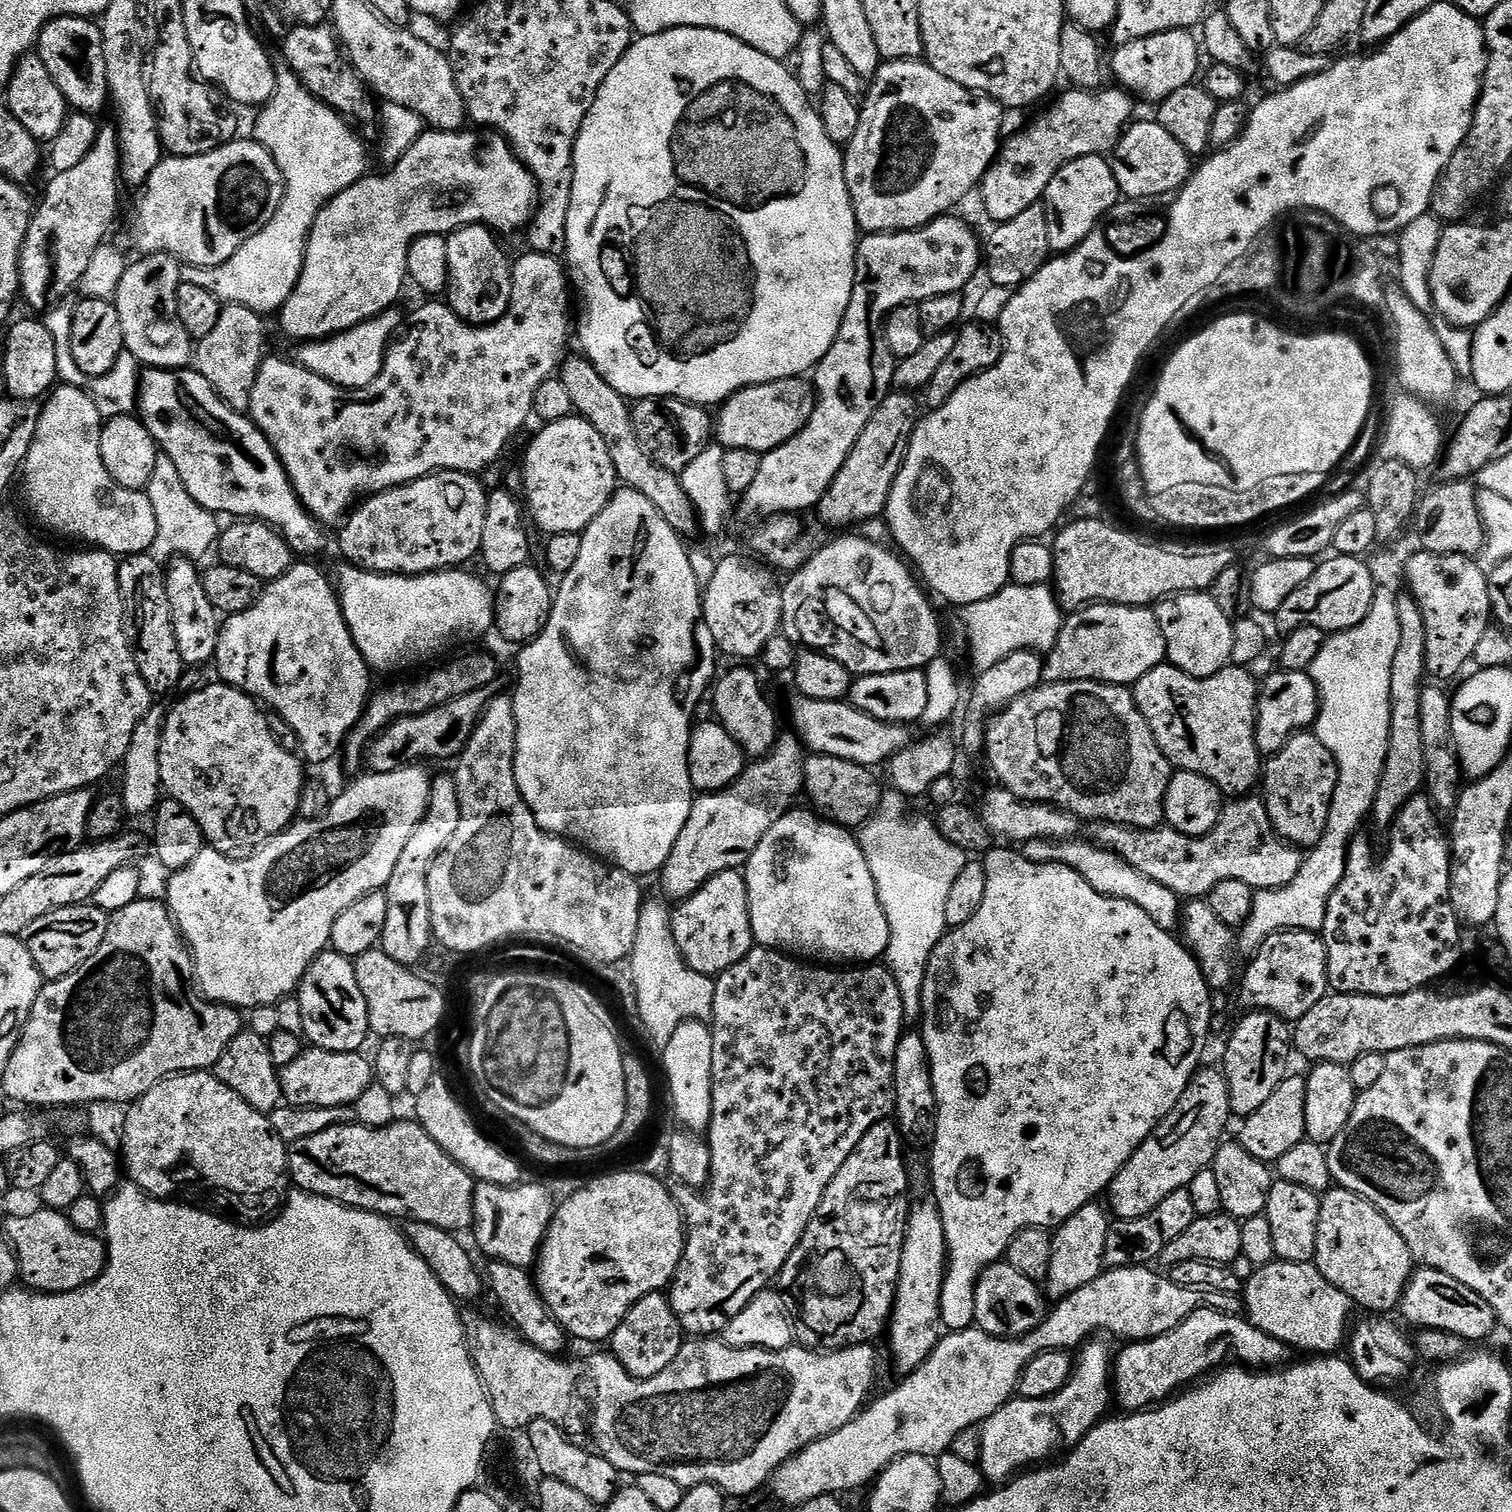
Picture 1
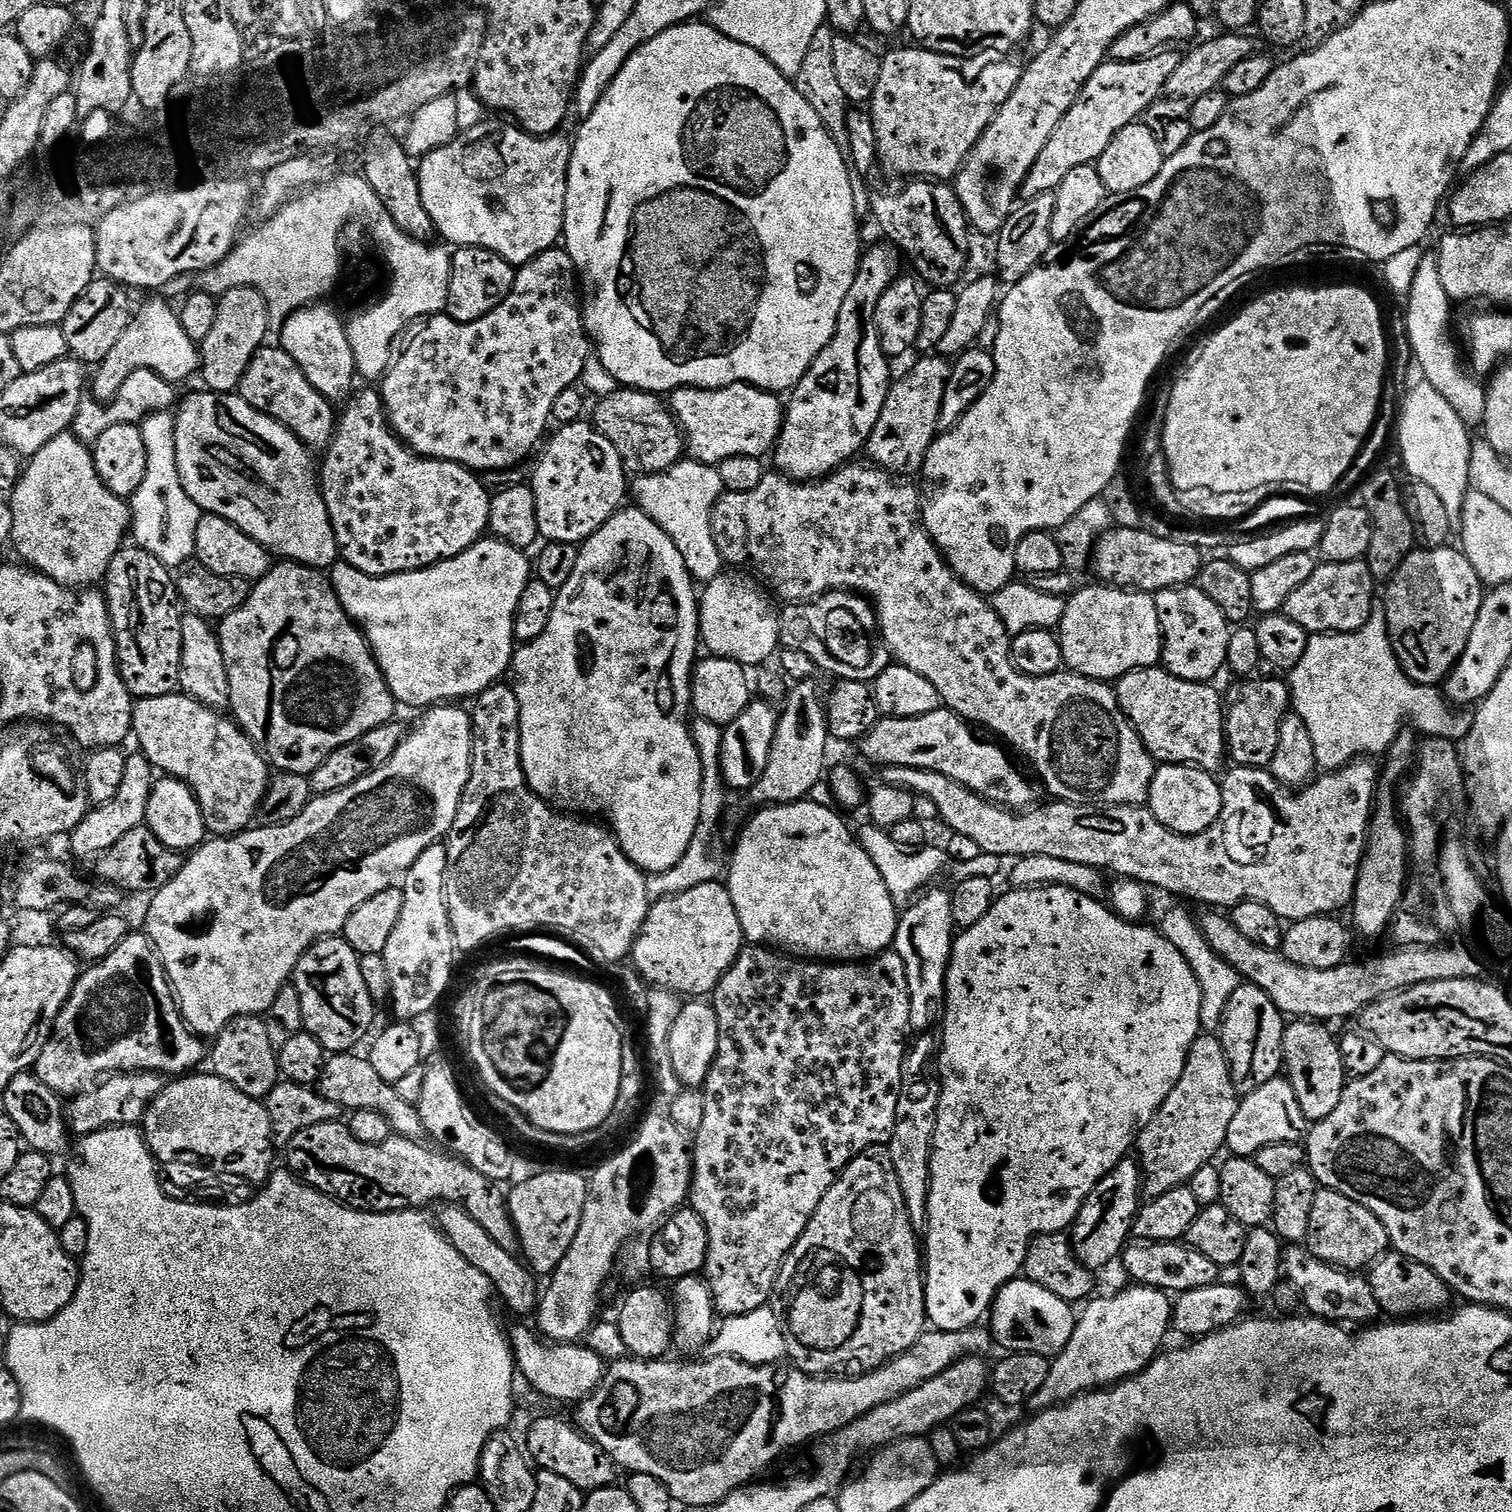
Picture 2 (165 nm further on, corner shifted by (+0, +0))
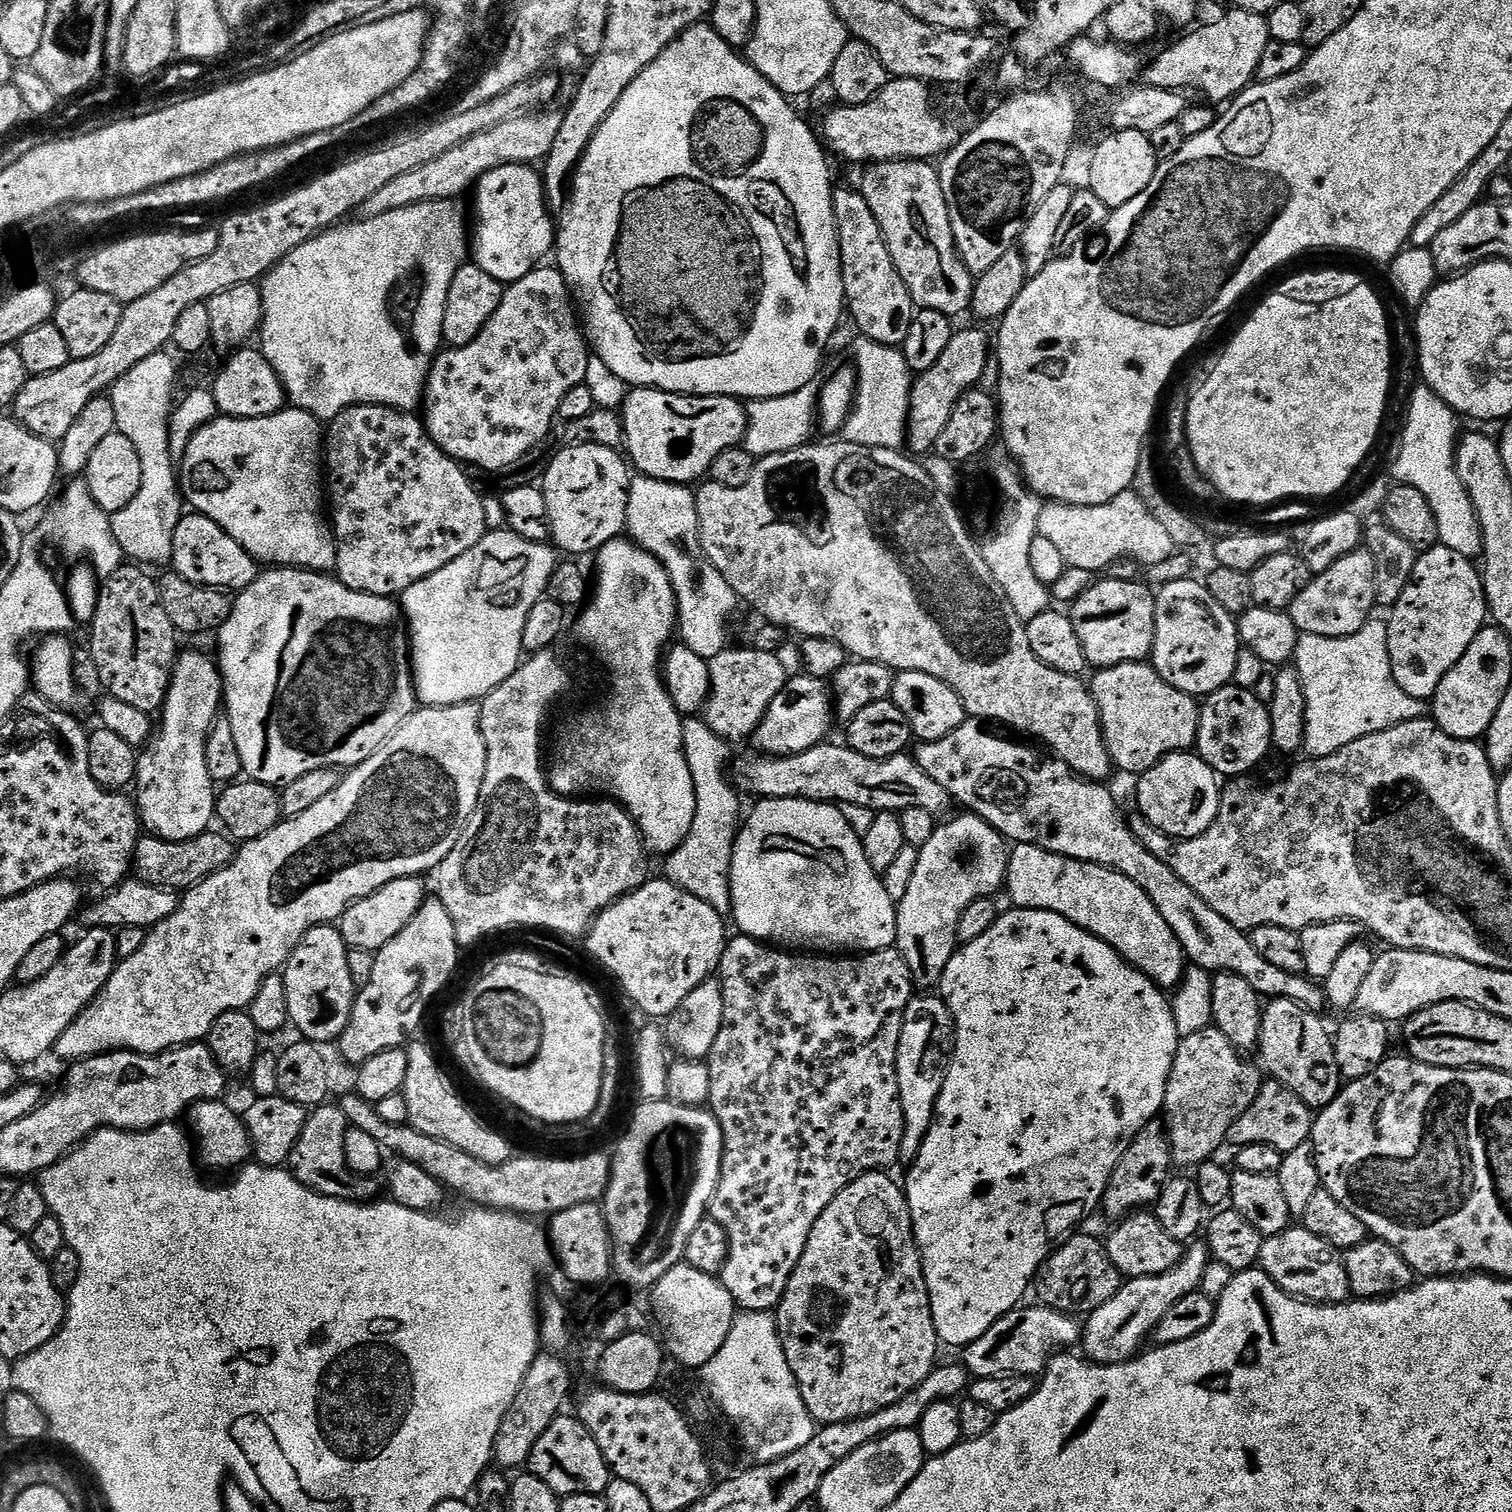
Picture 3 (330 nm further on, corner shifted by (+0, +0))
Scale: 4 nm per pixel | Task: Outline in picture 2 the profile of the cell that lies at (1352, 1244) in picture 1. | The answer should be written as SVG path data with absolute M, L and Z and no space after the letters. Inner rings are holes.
M1320 1188L1314 1198L1314 1211L1310 1214L1310 1231L1306 1247L1322 1262L1359 1273L1367 1270L1389 1251L1388 1231L1382 1222L1366 1206L1346 1198L1329 1188ZM1361 1268L1361 1269L1360 1269Z

